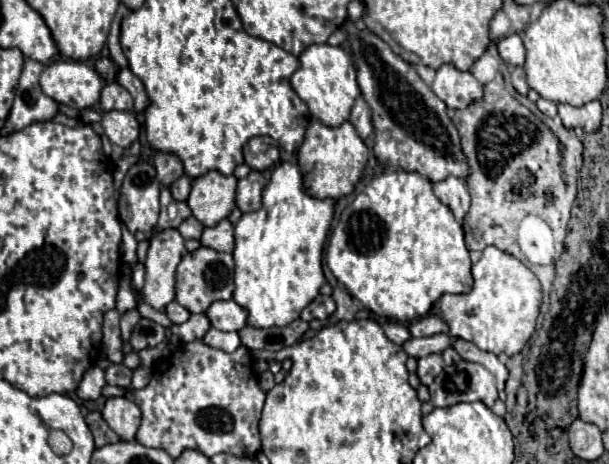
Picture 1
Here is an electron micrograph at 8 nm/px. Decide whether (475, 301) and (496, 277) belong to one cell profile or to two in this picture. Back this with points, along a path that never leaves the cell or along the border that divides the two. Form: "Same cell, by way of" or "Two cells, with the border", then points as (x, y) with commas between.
Same cell, by way of (484, 287)

